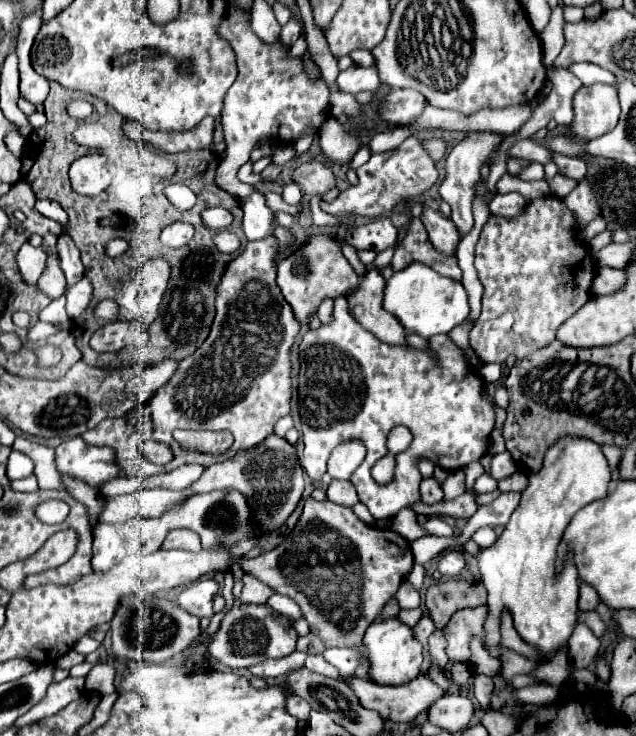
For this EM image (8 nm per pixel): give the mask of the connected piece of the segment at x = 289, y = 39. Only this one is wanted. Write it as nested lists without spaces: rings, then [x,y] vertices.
[[[289,20],[289,22],[283,26],[283,30],[281,30],[281,38],[279,38],[279,42],[285,44],[285,46],[291,46],[299,36],[301,36],[301,28],[299,28],[299,24],[297,24],[295,20]]]

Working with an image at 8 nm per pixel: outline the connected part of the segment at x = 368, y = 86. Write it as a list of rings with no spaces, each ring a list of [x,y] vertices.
[[[351,66],[349,70],[341,72],[337,78],[337,84],[341,90],[359,94],[363,90],[377,92],[381,88],[381,80],[377,76],[375,68],[361,68],[361,66]]]

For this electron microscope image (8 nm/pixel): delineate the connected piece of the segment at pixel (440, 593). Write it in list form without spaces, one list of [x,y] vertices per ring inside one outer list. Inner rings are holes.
[[[465,578],[434,583],[428,588],[425,600],[429,616],[435,622],[435,630],[441,630],[455,610],[475,608],[483,604],[487,604],[487,590],[483,584]]]

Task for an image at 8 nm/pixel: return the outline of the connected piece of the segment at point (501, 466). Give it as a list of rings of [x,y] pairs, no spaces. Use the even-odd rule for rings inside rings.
[[[501,452],[501,454],[493,456],[493,460],[491,460],[491,476],[495,480],[509,478],[511,474],[515,474],[515,470],[517,470],[517,464],[515,464],[515,460],[511,460],[509,452]]]

